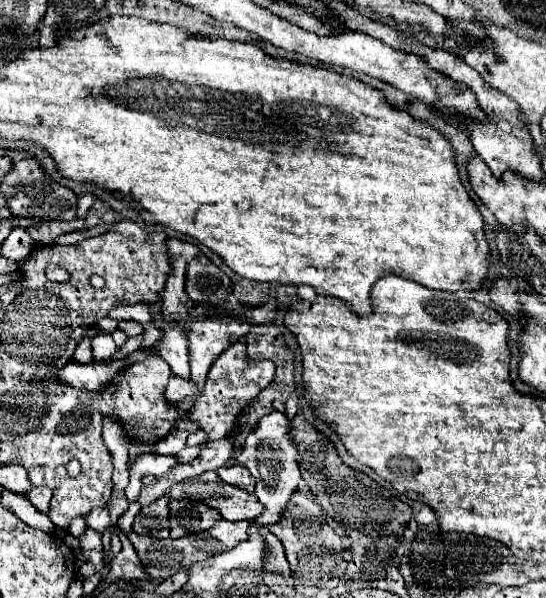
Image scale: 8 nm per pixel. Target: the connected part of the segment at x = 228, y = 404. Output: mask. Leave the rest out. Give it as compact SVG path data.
M233 343L211 367L209 371L209 379L207 379L207 385L205 385L205 393L195 401L195 407L191 409L189 417L191 421L195 421L197 425L211 425L211 431L205 431L209 433L209 439L223 439L227 437L227 433L231 431L231 425L235 423L235 417L239 415L239 411L251 401L251 397L255 397L259 391L265 389L265 385L269 385L275 377L275 365L273 361L259 361L259 363L249 363L245 359L245 343Z

